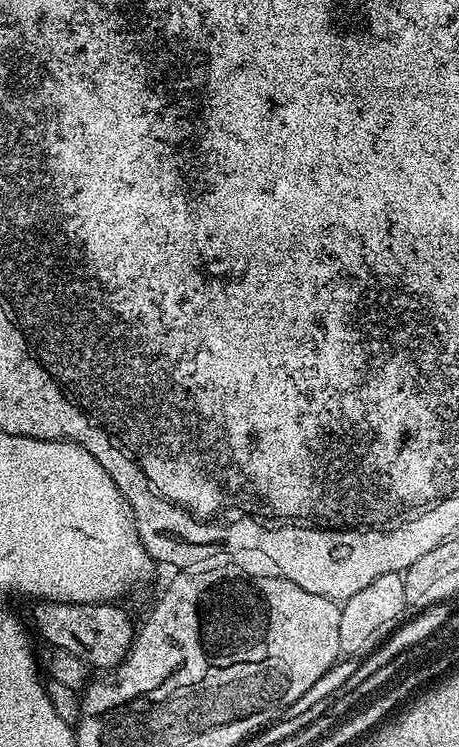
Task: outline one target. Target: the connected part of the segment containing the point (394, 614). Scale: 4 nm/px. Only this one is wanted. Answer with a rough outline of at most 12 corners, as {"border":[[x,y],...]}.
{"border":[[401,573],[382,574],[343,601],[345,657],[369,656],[400,627]]}

